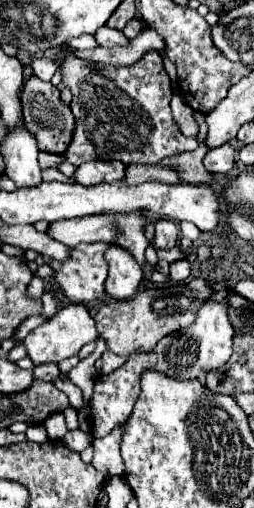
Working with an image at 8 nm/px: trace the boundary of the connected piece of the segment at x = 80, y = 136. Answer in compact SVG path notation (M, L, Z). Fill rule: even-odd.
M62 48L62 62L58 68L64 74L64 84L72 90L72 114L76 118L74 138L66 150L66 160L74 166L90 160L118 160L130 164L156 164L168 156L196 150L198 140L186 138L174 126L170 112L170 78L162 68L162 58L156 52L132 66L100 66L76 58L68 48Z

